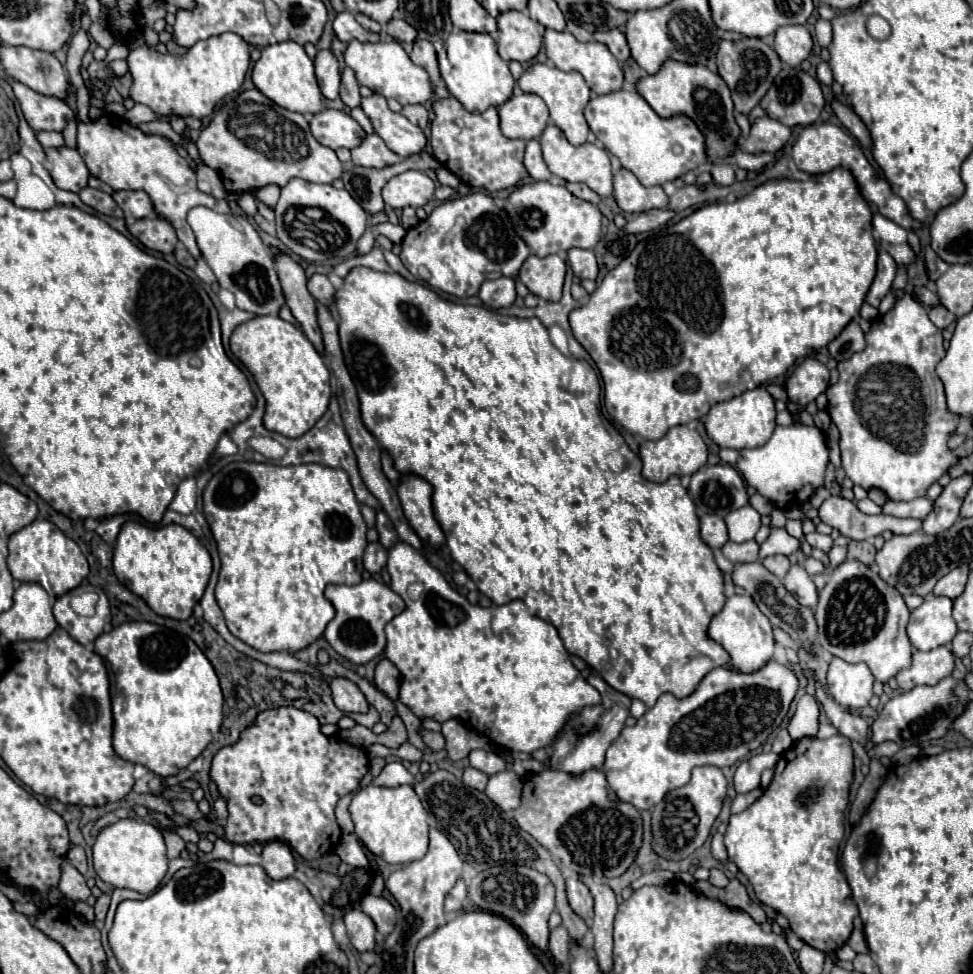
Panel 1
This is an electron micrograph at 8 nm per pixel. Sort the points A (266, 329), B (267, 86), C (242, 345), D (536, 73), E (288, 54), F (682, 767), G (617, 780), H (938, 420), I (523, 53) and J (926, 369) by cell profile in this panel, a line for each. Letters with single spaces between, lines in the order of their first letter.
A C
B E
D
F G
H J
I

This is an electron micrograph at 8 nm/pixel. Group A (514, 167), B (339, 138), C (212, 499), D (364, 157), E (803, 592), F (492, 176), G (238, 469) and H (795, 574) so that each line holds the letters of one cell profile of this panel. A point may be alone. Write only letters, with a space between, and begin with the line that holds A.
A F
B
C G
D
E H

